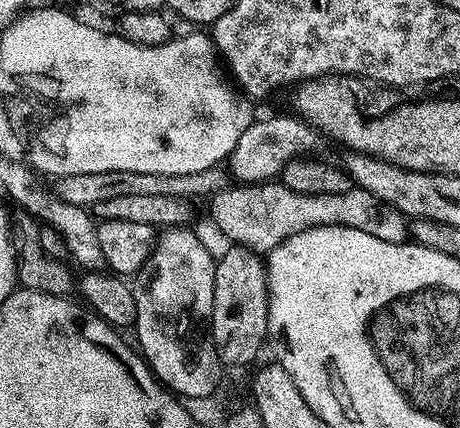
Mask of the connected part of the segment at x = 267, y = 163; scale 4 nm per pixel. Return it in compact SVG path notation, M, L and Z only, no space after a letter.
M268 116L265 120L253 119L246 134L238 138L238 146L234 146L234 150L226 161L227 171L233 181L241 184L275 181L292 160L309 155L308 151L316 144L317 129L313 128L307 120L293 116Z

